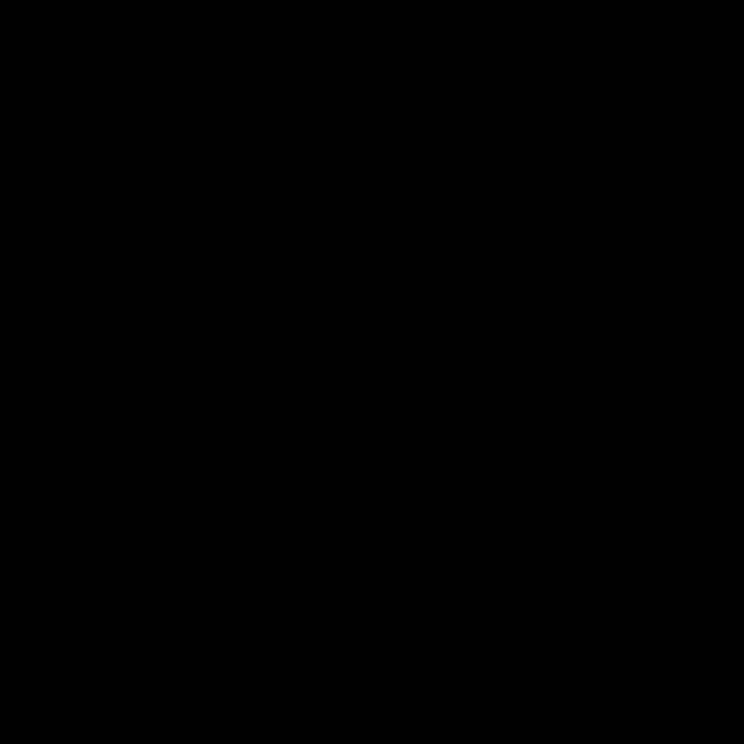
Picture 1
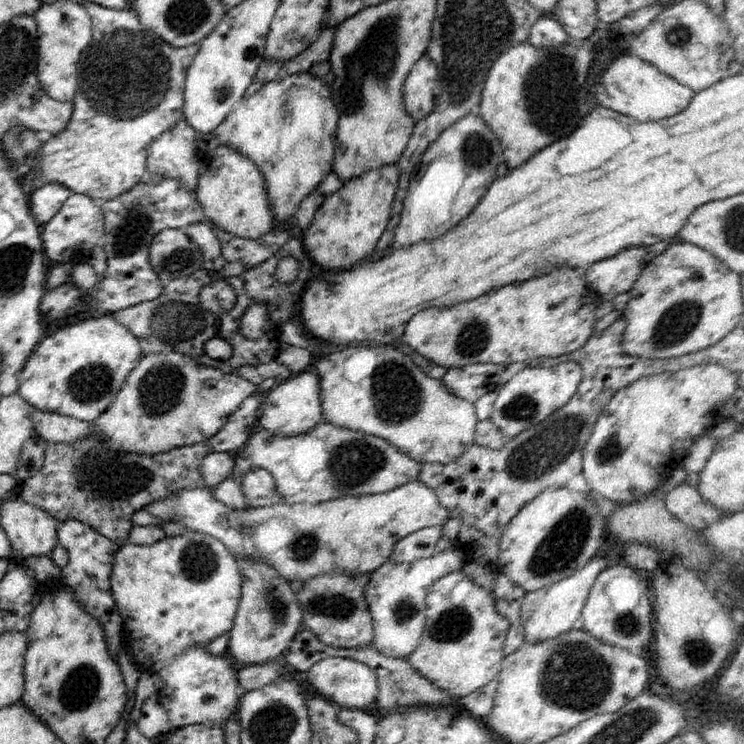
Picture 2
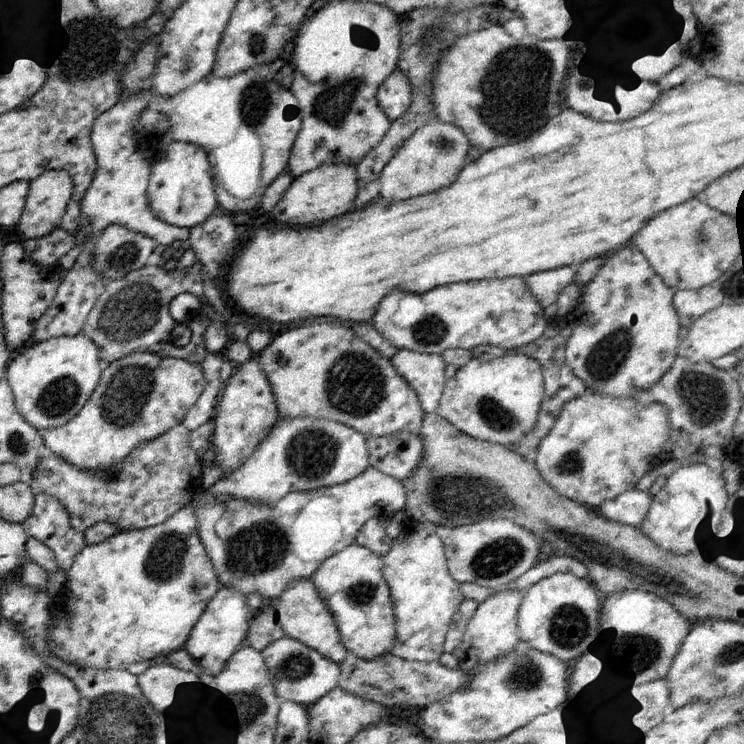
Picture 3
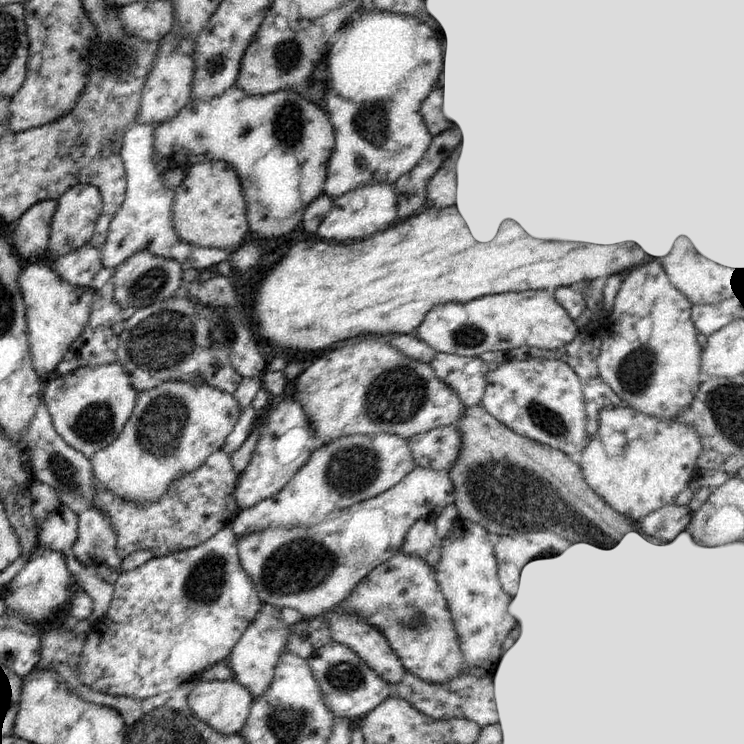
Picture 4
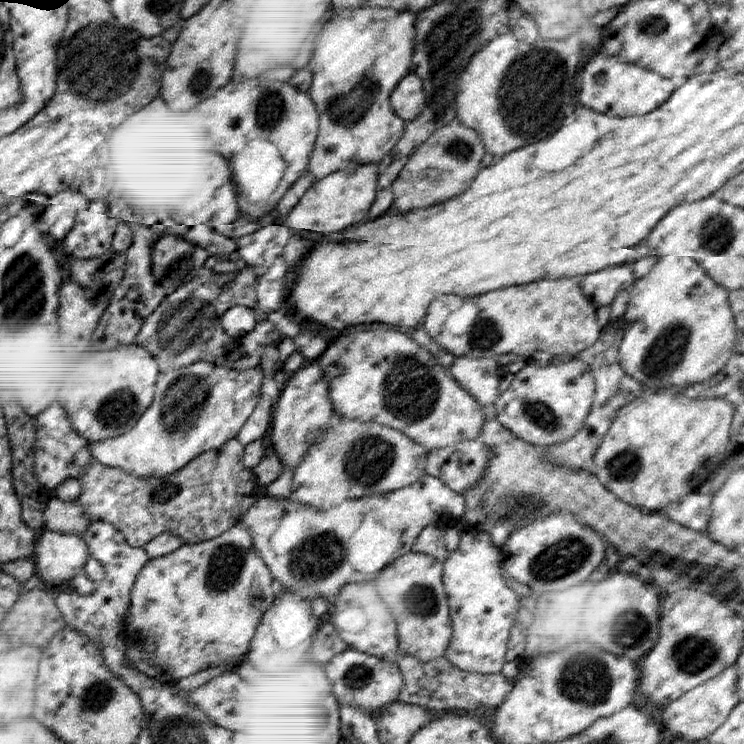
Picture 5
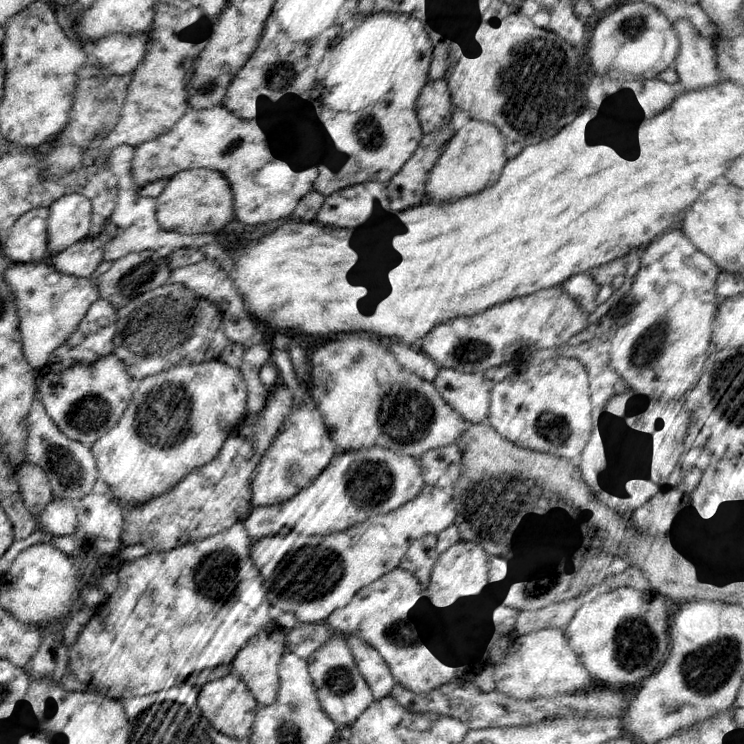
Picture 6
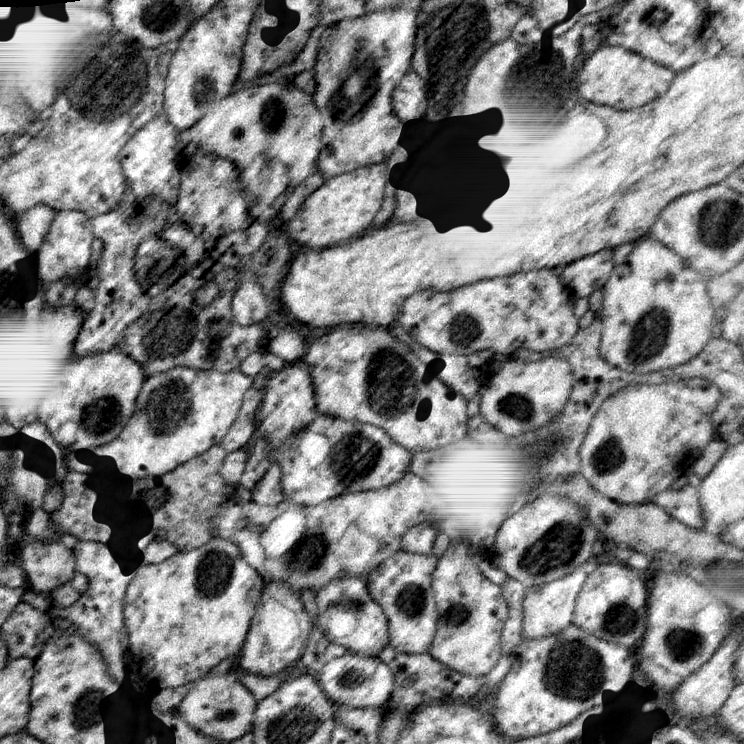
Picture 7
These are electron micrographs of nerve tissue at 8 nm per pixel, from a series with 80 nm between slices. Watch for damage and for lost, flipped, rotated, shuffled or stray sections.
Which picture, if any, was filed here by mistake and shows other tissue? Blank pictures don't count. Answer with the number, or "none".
none

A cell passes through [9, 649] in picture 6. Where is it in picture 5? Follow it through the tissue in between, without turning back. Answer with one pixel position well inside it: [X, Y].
[35, 618]

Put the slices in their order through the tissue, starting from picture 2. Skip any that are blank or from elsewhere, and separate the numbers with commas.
2, 7, 5, 3, 4, 6

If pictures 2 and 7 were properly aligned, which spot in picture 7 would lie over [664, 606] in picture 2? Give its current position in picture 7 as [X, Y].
[655, 602]

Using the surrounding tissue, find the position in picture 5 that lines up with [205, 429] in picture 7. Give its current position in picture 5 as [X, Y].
[223, 420]

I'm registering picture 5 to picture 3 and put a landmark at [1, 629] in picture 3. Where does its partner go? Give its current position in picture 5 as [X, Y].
[62, 647]

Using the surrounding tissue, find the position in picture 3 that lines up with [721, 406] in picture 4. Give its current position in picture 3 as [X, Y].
[686, 393]

